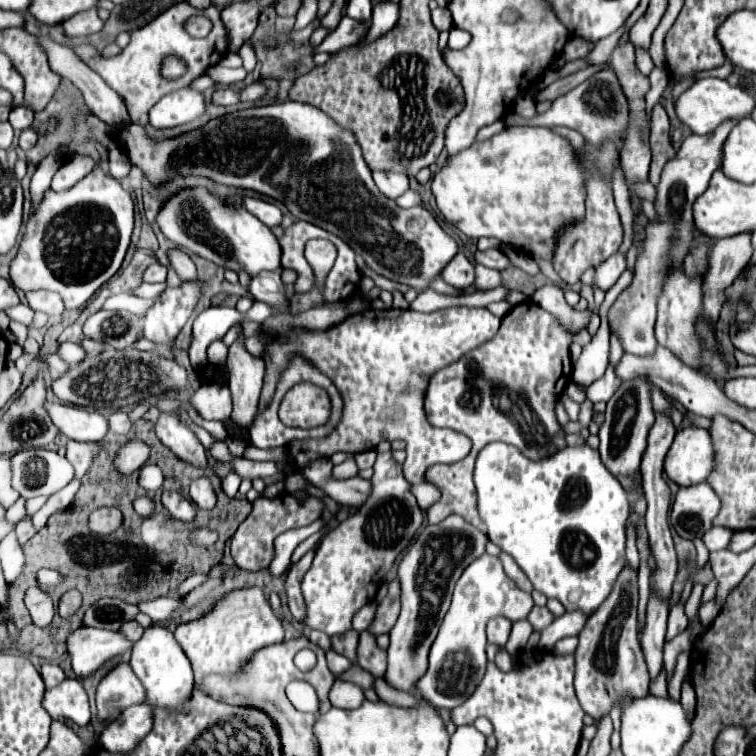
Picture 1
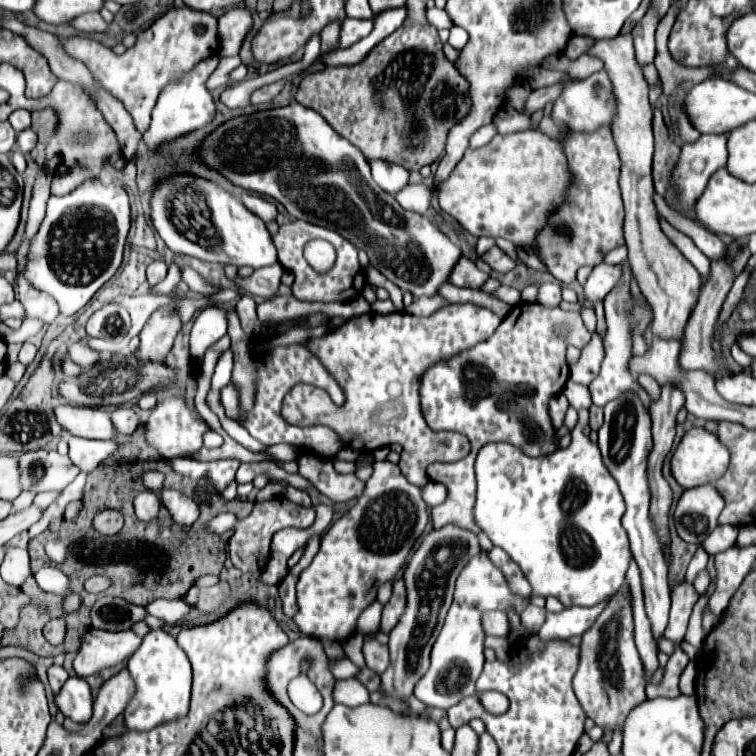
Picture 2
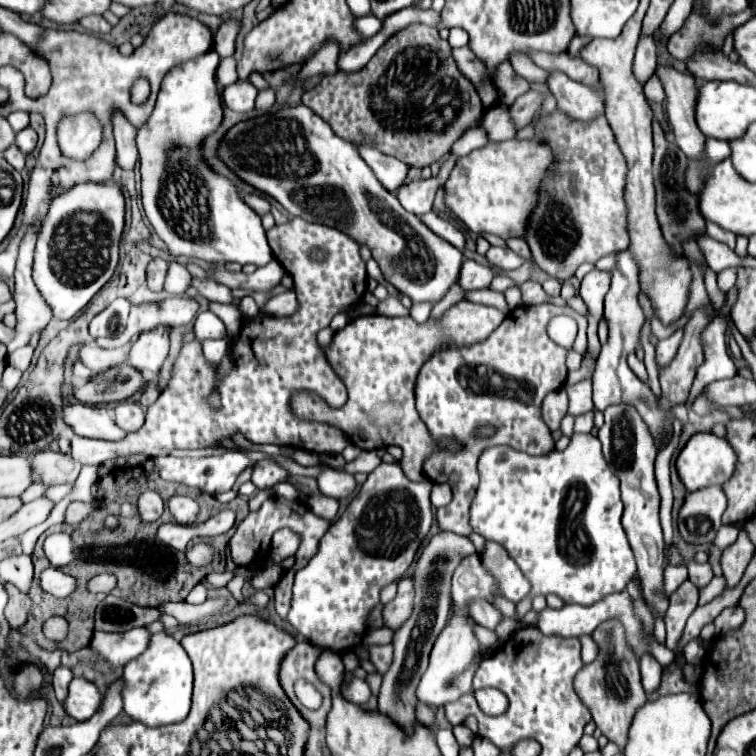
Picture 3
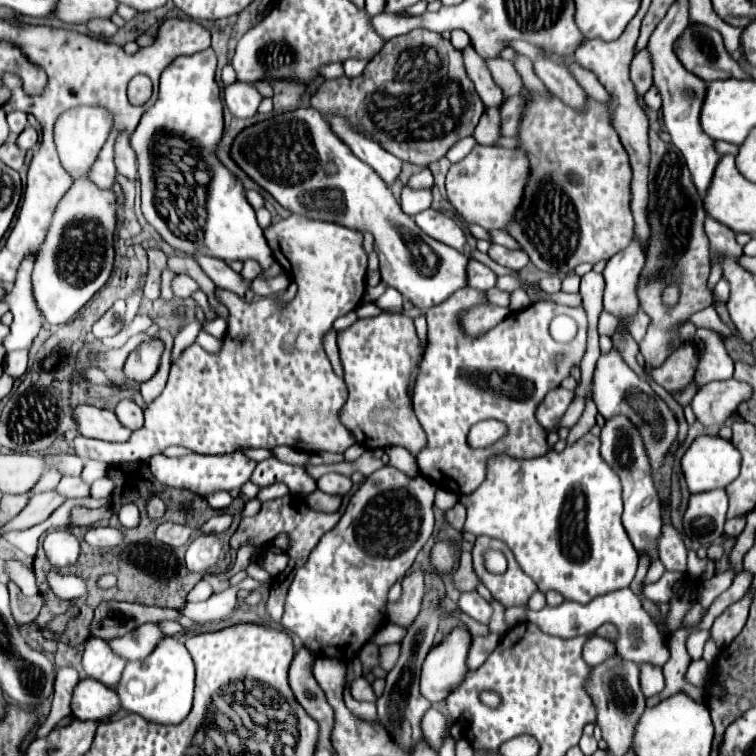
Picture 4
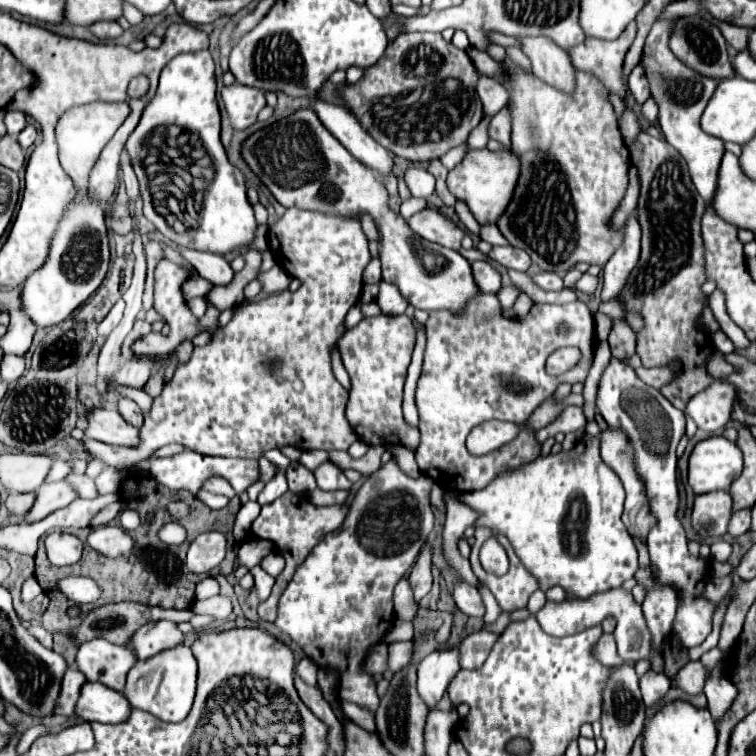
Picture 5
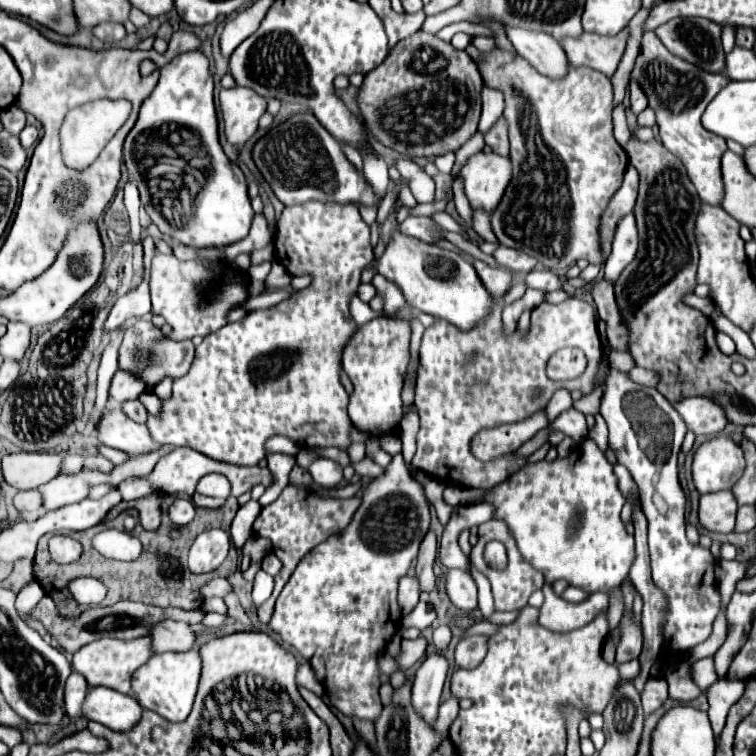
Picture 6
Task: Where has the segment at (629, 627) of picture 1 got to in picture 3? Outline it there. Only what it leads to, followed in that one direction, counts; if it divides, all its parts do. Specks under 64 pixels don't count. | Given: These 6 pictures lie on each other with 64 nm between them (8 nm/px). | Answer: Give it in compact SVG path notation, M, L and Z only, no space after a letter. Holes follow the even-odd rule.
M610 618L602 622L590 636L598 644L598 656L594 662L584 664L582 670L576 674L574 690L584 706L590 710L592 720L602 730L602 734L624 748L632 716L636 708L644 706L648 700L640 682L640 664L634 648L626 640L626 630L620 620Z

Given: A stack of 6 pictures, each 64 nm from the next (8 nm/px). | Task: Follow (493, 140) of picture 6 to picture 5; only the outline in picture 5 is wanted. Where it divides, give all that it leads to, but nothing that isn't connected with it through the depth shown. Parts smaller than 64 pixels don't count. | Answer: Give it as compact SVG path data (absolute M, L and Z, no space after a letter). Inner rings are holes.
M504 106L490 122L490 138L492 140L498 140L506 146L510 146L510 126L512 124L512 118L510 118L510 108Z

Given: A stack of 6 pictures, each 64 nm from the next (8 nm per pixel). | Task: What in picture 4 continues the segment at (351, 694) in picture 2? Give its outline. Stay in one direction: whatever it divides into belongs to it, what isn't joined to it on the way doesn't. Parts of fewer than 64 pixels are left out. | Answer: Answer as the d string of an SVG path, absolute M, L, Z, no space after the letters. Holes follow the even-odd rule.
M356 678L350 686L350 694L354 696L354 700L366 700L366 702L374 702L376 696L372 692L372 686L366 678Z

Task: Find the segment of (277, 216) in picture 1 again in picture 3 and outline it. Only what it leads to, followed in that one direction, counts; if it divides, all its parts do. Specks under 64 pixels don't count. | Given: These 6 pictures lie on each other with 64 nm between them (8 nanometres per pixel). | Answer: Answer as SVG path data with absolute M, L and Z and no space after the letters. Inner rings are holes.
M244 194L244 202L246 202L256 214L260 214L260 216L264 216L264 214L270 212L270 202L268 202L264 196L260 196L260 194Z

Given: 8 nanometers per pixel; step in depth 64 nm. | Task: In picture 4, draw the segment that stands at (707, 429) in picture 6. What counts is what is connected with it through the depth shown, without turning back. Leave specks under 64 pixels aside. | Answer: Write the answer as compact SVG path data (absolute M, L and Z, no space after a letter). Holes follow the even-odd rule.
M730 378L702 386L692 400L692 408L696 418L704 426L712 426L712 424L720 426L730 414L736 412L738 404L750 398L752 398L752 386Z

